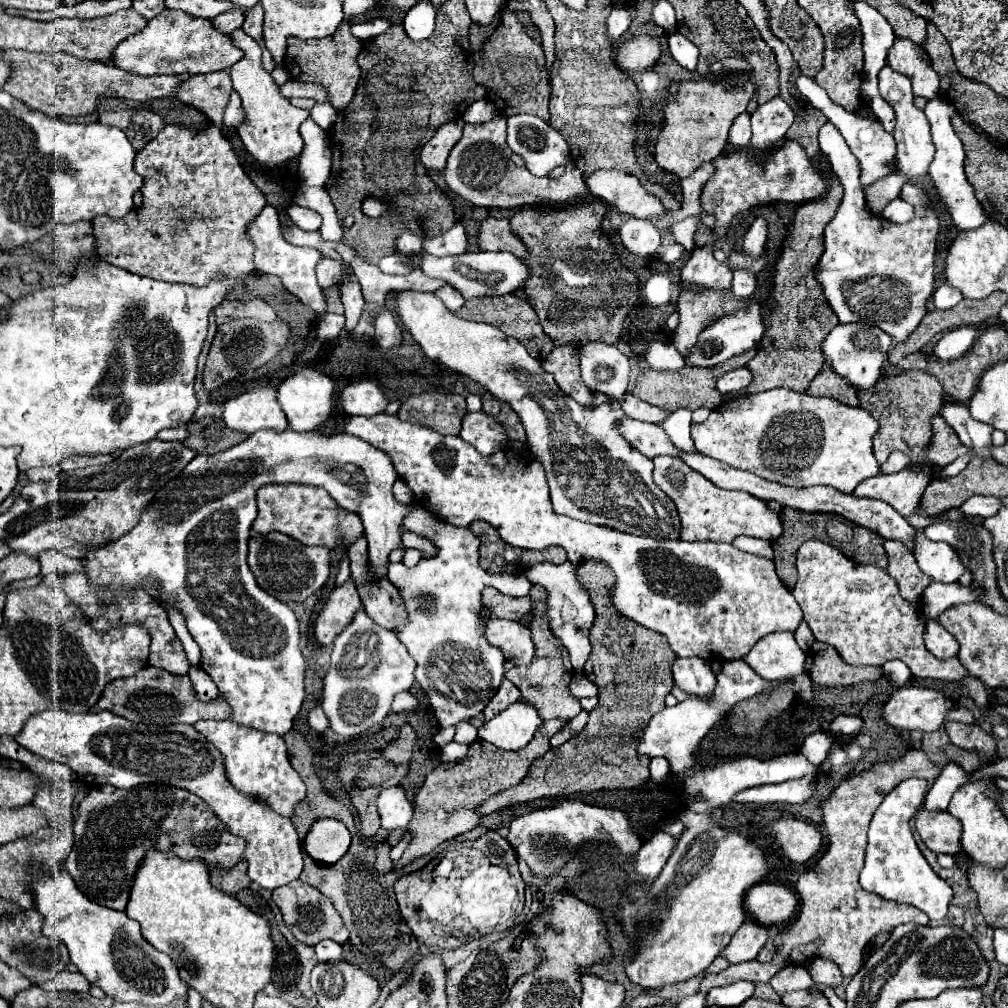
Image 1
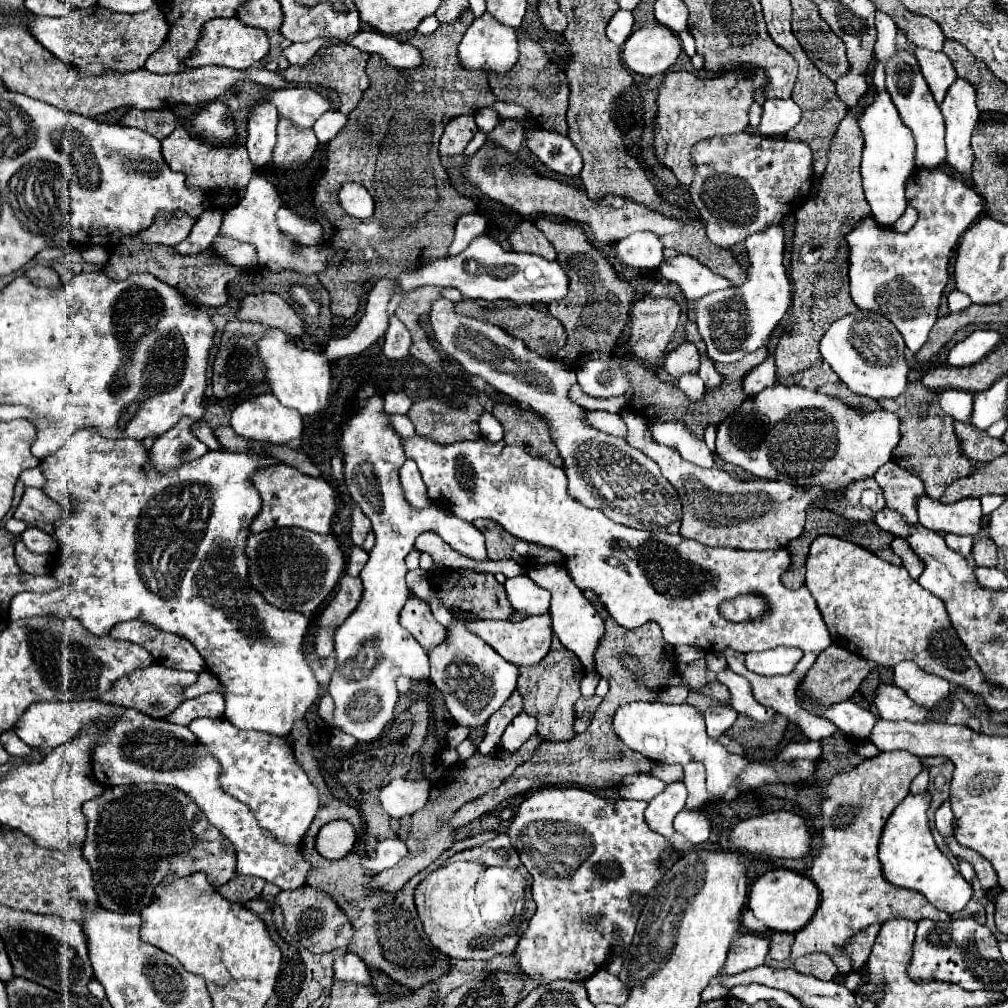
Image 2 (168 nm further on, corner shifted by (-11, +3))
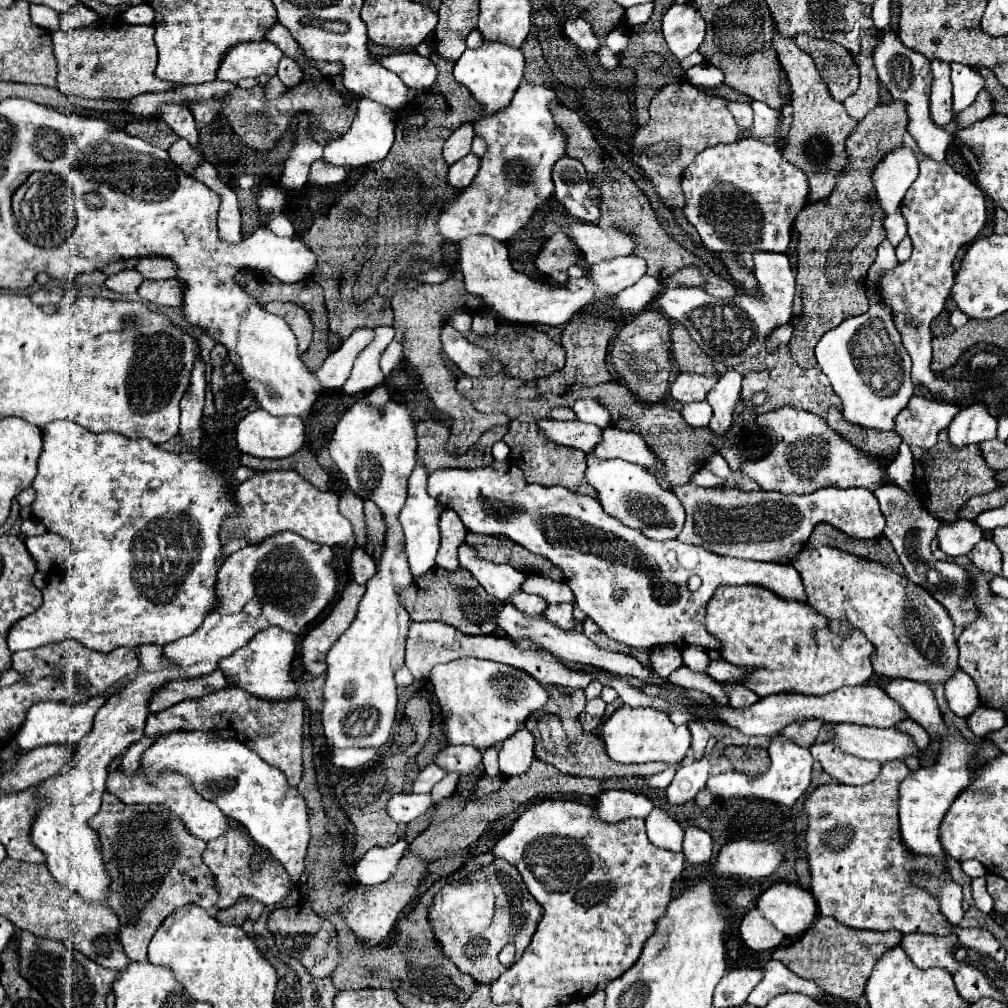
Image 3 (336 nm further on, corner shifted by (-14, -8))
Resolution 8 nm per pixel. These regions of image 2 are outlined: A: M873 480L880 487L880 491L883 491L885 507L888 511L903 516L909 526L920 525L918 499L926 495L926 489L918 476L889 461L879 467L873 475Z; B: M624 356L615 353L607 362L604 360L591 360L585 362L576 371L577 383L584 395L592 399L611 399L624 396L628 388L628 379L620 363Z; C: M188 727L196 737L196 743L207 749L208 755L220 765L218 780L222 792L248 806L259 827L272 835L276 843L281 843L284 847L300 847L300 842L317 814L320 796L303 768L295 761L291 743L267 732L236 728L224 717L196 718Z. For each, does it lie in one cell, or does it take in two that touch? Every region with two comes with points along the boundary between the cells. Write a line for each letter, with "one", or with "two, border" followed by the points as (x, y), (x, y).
A: one
B: one
C: one

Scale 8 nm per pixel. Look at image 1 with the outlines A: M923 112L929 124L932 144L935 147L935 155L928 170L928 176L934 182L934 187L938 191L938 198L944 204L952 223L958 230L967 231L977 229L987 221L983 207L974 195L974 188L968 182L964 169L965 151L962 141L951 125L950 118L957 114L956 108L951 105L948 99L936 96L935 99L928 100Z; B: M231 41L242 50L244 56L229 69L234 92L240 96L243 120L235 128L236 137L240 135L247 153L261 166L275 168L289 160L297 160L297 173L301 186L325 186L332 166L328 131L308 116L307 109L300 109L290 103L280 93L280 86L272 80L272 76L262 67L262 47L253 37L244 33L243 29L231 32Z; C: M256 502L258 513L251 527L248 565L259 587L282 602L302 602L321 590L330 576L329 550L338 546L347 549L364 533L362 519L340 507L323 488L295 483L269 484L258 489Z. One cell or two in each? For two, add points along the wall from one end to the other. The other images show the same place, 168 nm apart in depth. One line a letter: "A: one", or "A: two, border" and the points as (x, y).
A: one
B: two, border (307, 115), (298, 127), (302, 147), (296, 159)
C: two, border (251, 530), (255, 529), (262, 533), (282, 532), (303, 544), (323, 546), (328, 550)

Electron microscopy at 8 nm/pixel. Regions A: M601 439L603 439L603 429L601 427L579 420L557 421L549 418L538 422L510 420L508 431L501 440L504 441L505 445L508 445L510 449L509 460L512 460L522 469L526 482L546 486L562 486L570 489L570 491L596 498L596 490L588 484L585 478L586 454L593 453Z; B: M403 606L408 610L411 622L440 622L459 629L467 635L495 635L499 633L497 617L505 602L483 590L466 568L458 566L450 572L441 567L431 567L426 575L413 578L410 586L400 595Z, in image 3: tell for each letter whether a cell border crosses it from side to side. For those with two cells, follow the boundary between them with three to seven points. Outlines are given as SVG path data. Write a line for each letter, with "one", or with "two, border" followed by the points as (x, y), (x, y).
A: two, border (537, 422), (536, 425), (555, 442), (574, 447), (585, 454)
B: one

